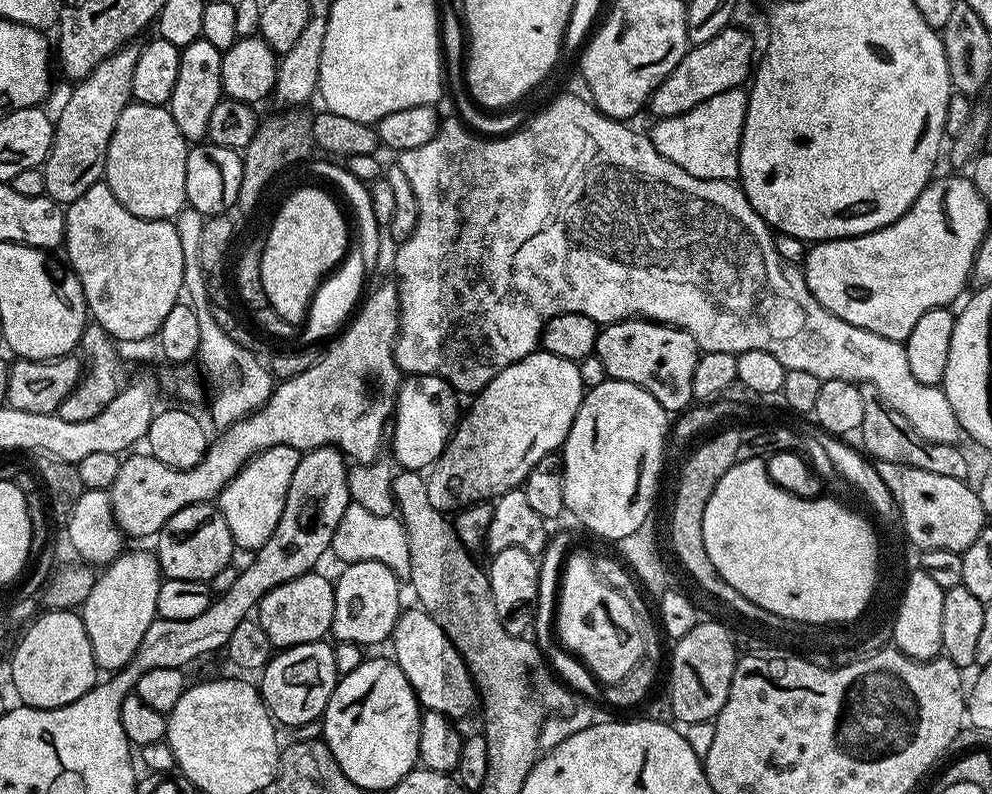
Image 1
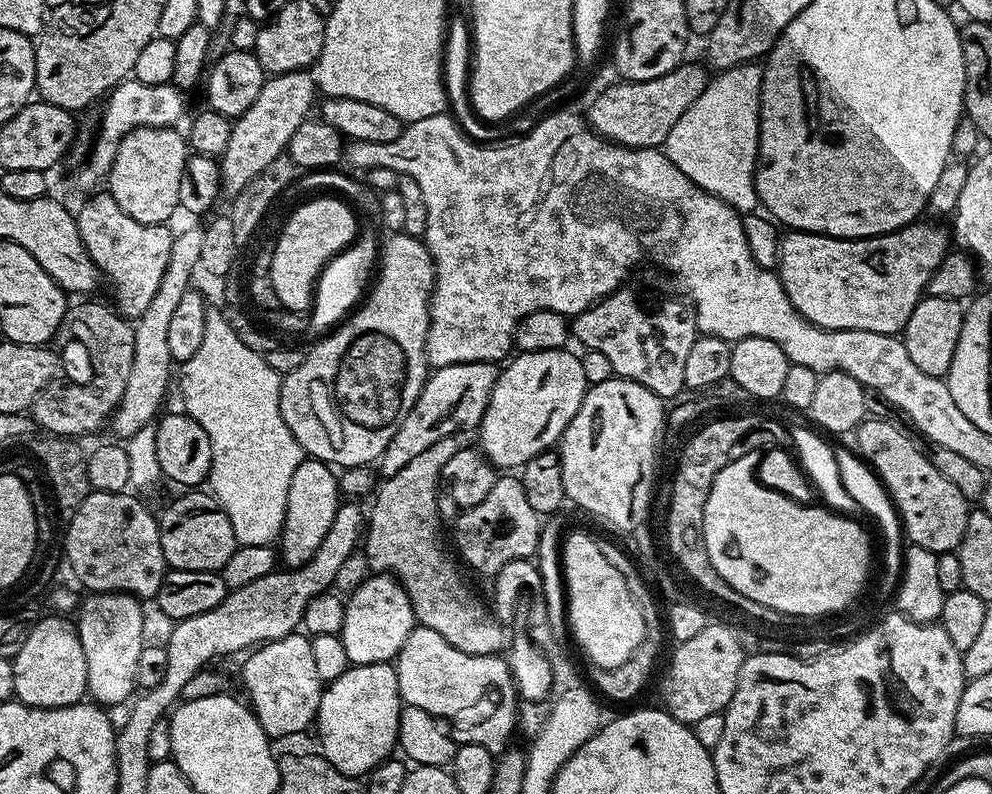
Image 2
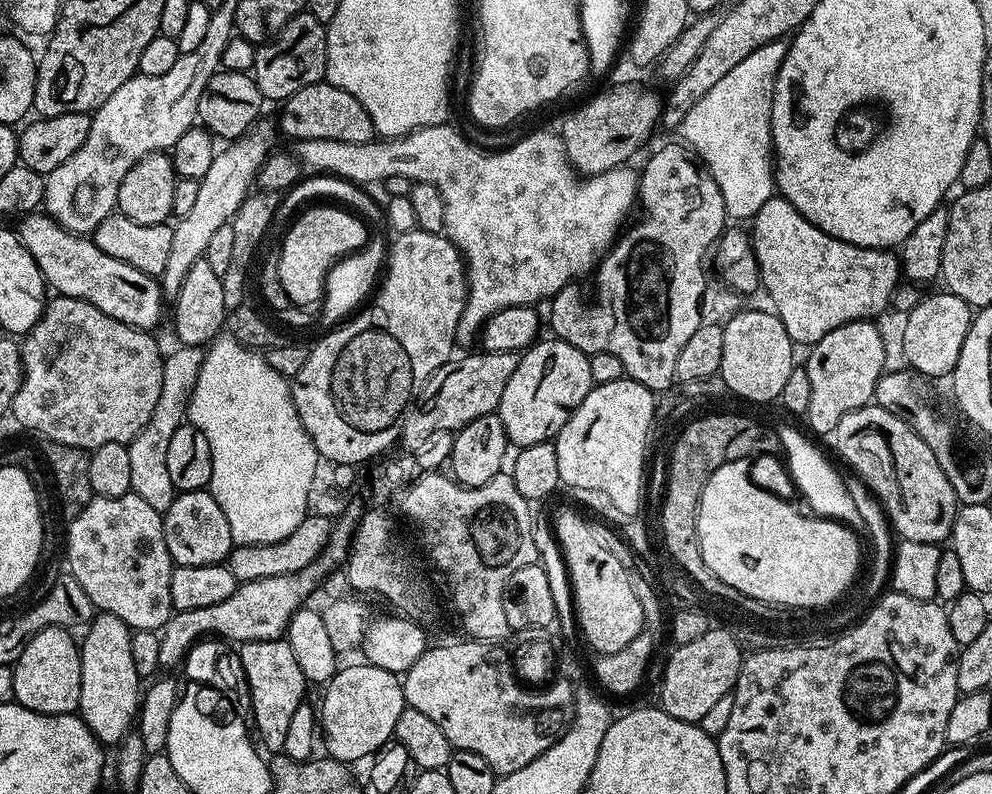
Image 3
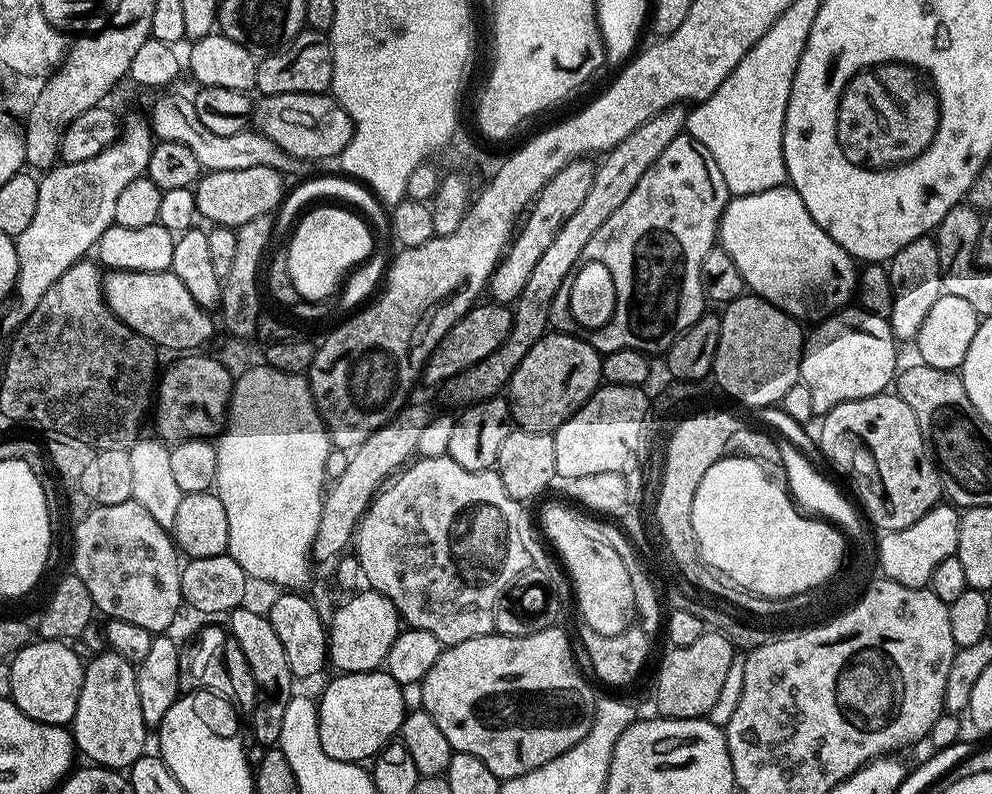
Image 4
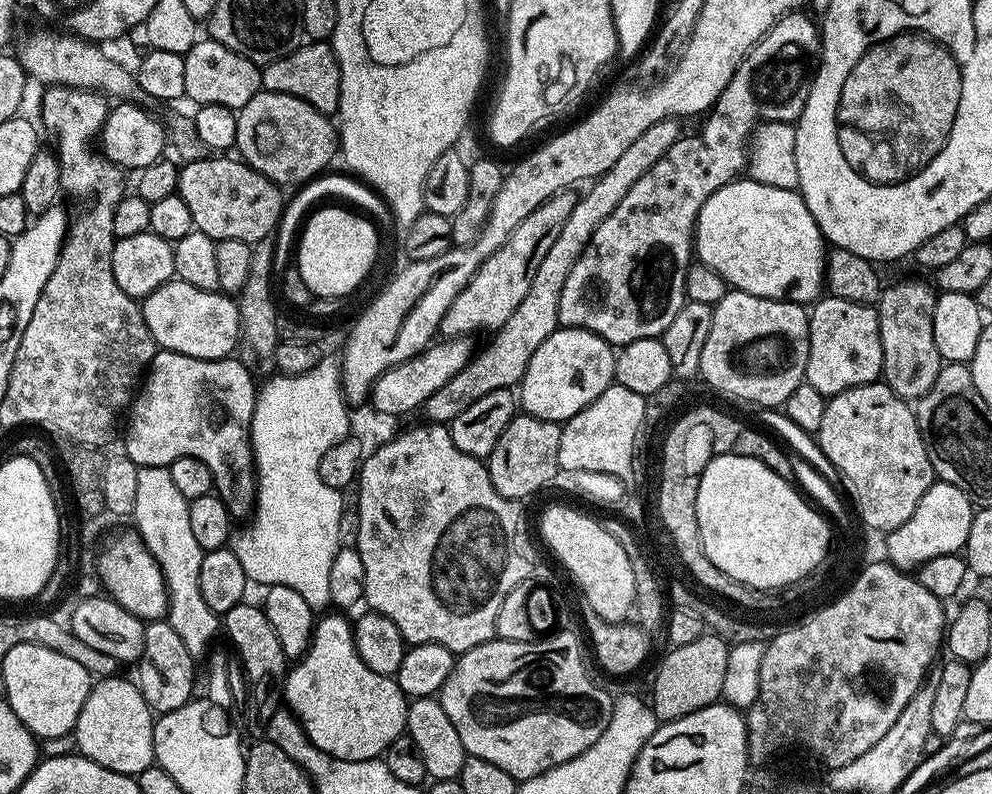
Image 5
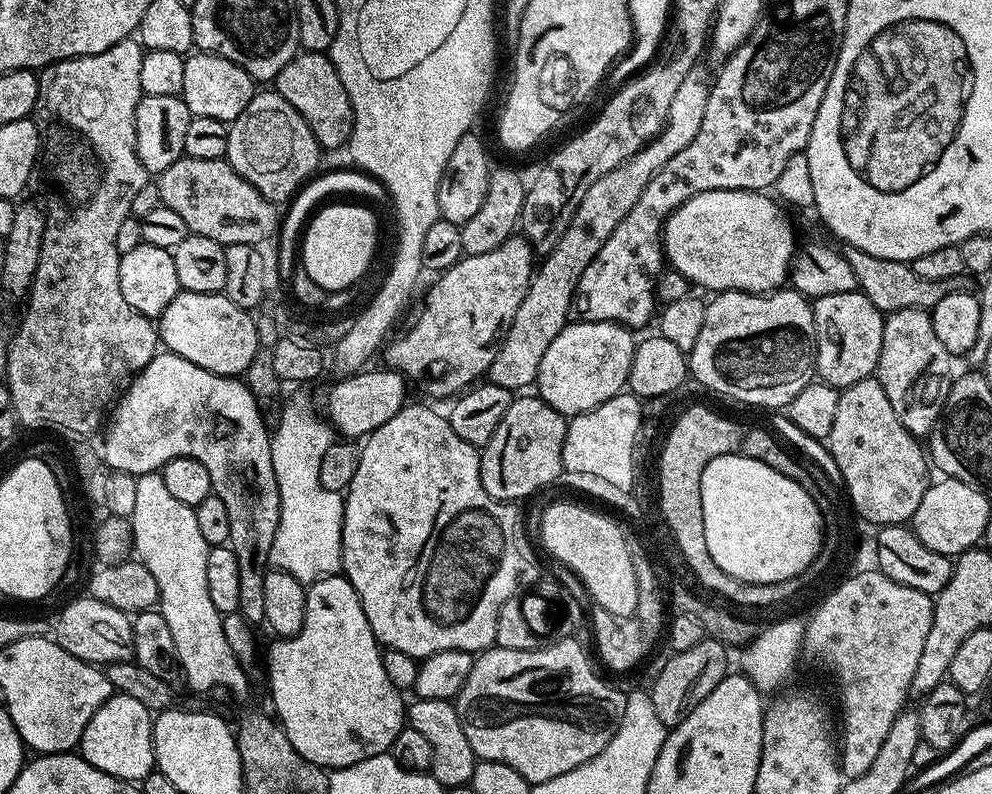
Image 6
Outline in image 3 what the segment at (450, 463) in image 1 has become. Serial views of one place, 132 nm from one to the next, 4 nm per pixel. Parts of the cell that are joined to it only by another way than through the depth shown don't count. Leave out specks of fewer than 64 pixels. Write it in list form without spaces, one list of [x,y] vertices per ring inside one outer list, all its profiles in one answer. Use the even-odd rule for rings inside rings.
[[[541,339],[521,355],[518,370],[514,370],[510,382],[506,382],[506,390],[502,390],[498,415],[509,445],[517,449],[549,442],[556,437],[572,416],[572,411],[594,387],[588,353],[561,340],[547,339]]]

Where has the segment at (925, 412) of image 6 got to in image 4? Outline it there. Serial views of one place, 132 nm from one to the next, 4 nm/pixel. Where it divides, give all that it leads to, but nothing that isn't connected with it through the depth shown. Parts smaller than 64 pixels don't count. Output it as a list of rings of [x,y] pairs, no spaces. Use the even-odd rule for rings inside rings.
[[[931,235],[920,236],[914,242],[902,246],[902,250],[898,250],[898,254],[890,258],[887,269],[892,287],[892,309],[886,319],[891,324],[897,341],[915,341],[916,335],[922,330],[922,322],[926,322],[926,314],[930,314],[934,302],[945,295],[935,239]]]

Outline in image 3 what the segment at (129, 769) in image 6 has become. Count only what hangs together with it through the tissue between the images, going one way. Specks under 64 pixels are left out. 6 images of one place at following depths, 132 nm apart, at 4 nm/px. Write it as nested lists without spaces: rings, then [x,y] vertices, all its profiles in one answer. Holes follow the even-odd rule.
[[[97,611],[87,625],[84,640],[79,641],[82,666],[82,694],[78,715],[105,746],[119,745],[133,731],[140,711],[142,678],[134,670],[134,657],[130,655],[133,629],[114,618],[114,614]]]

